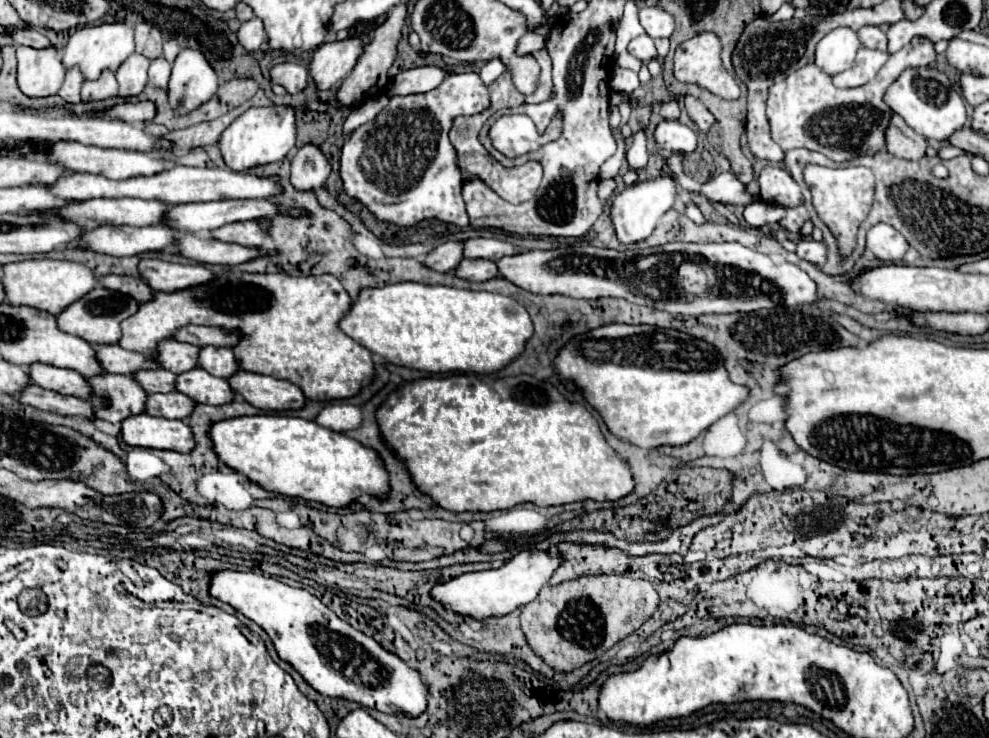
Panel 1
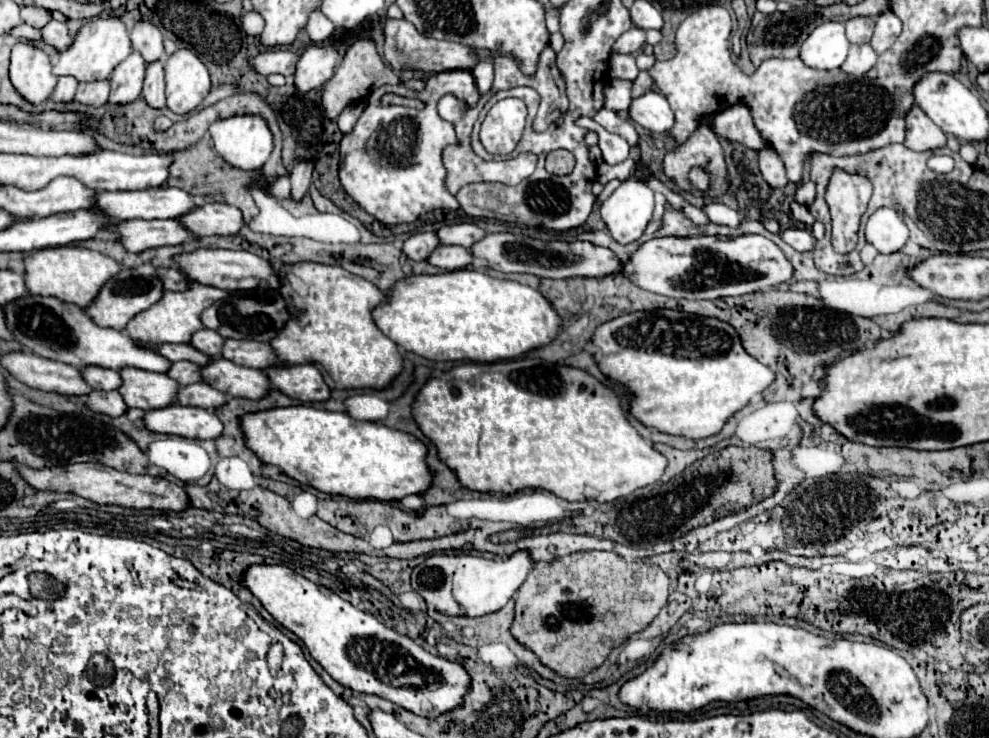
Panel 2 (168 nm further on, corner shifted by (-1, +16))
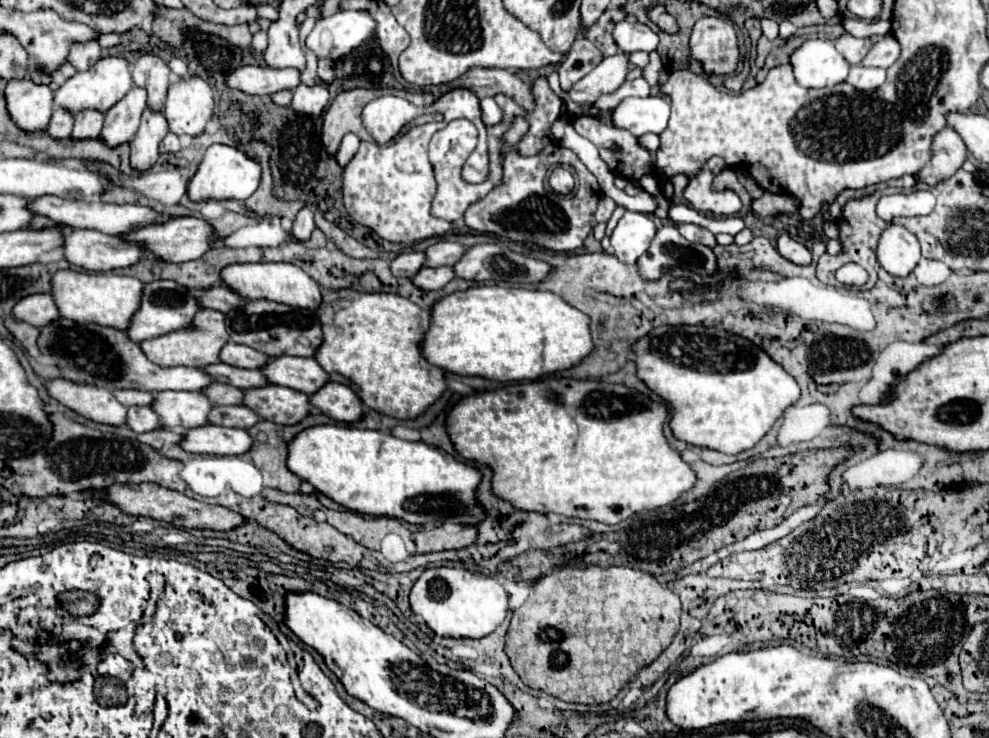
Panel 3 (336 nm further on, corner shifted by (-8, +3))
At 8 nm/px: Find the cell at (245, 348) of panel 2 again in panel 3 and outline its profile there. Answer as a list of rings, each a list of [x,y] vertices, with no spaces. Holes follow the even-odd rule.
[[[277,357],[269,369],[261,369],[271,383],[291,387],[295,391],[313,395],[329,383],[329,373],[315,357]]]

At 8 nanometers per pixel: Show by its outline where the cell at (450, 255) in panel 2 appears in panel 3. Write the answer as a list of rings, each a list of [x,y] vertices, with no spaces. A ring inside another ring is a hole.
[[[423,267],[417,271],[417,275],[411,277],[411,283],[425,291],[437,291],[443,285],[447,285],[451,279],[455,279],[455,273],[451,267],[435,267],[435,269]]]

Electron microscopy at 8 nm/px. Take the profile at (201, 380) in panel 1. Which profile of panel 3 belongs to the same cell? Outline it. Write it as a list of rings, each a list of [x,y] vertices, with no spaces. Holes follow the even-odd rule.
[[[279,385],[245,391],[245,405],[277,425],[297,425],[311,413],[309,395]]]

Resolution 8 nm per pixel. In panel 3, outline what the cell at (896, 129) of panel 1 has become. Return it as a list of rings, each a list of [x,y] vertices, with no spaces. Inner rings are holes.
[[[945,127],[941,133],[937,133],[933,141],[933,157],[929,165],[925,165],[925,169],[921,169],[917,177],[919,181],[933,187],[955,175],[955,171],[961,169],[967,157],[969,151],[959,133],[953,127]]]

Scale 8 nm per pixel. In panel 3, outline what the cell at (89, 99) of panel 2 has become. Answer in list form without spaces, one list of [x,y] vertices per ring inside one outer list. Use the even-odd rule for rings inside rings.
[[[87,109],[85,113],[77,113],[75,123],[73,123],[73,133],[71,139],[79,141],[79,139],[97,139],[101,125],[103,125],[103,113],[97,113],[93,109]]]

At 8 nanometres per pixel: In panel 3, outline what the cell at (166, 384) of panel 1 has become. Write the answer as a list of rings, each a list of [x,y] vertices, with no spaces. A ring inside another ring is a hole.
[[[227,383],[209,385],[209,389],[205,389],[205,395],[215,405],[243,405],[243,389],[237,389]]]

